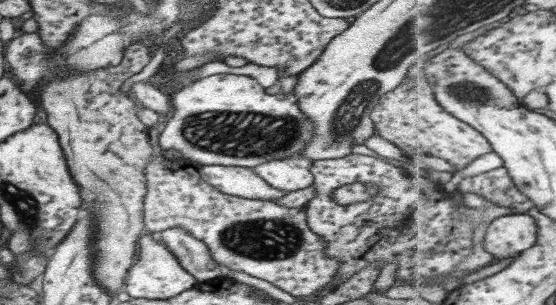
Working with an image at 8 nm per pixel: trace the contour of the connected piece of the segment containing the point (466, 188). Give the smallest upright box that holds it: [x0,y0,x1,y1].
[454,166,536,214]

